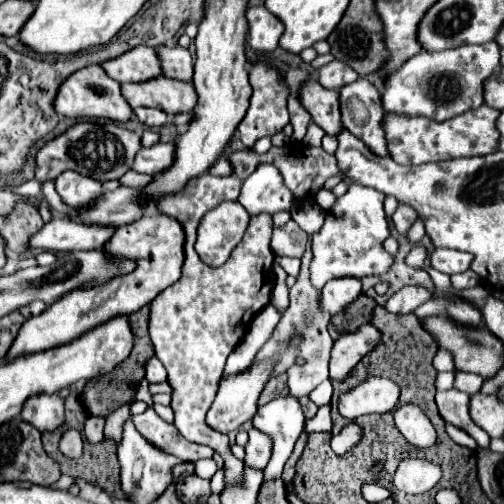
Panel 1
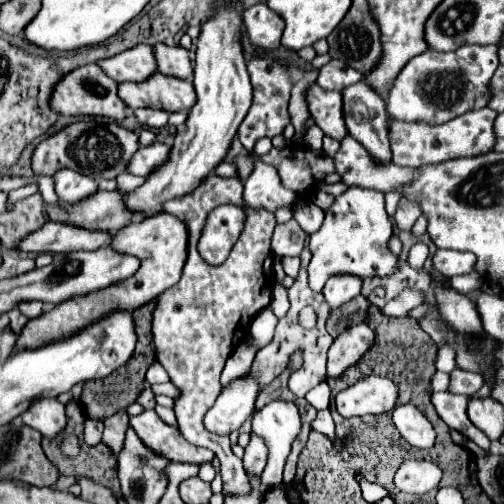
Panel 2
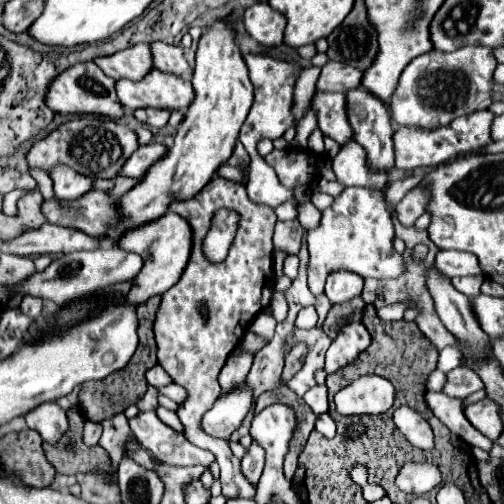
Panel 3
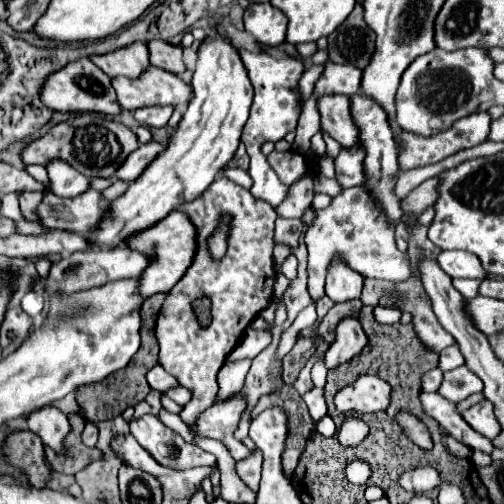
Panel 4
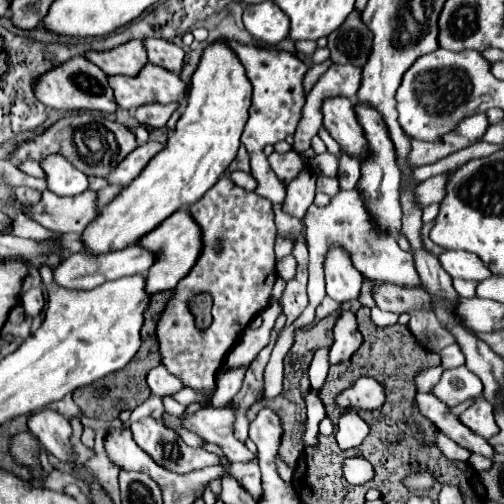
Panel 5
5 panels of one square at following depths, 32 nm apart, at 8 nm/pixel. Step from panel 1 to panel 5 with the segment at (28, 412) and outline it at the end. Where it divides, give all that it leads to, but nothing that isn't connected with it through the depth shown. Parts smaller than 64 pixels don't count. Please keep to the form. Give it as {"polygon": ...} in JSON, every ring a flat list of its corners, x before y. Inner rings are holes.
{"polygon":[[44,408,40,412,30,414,28,418,28,430,38,436,38,440,42,442,42,446,52,452,58,460,68,462,72,460,72,446,68,442,72,428,70,422,56,410]]}

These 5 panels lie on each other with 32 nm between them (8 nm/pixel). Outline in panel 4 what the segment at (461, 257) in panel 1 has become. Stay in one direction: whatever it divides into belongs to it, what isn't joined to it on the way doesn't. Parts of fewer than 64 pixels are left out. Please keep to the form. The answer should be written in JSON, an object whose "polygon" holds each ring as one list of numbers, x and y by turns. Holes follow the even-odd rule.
{"polygon":[[442,250,436,258,438,266,452,278,486,278,480,260,472,252]]}

